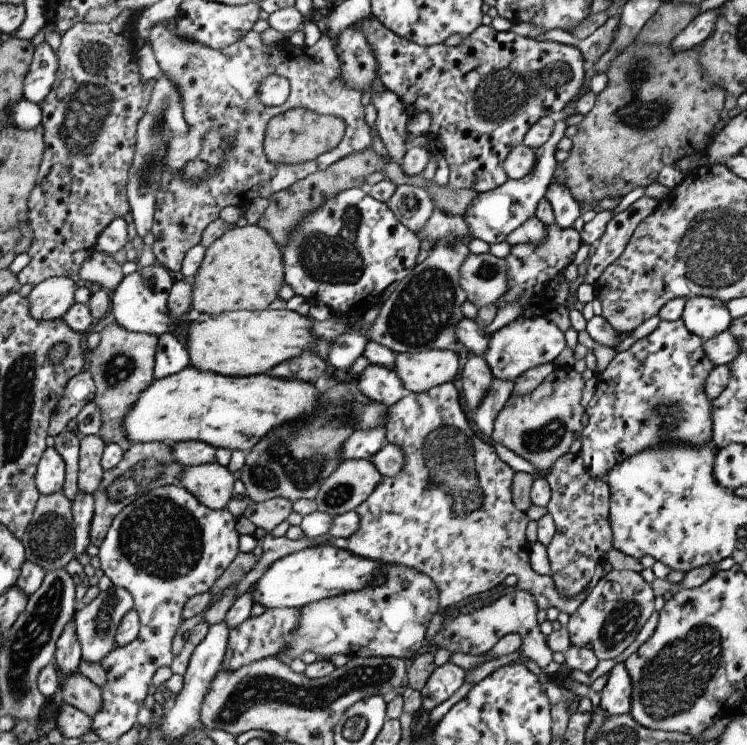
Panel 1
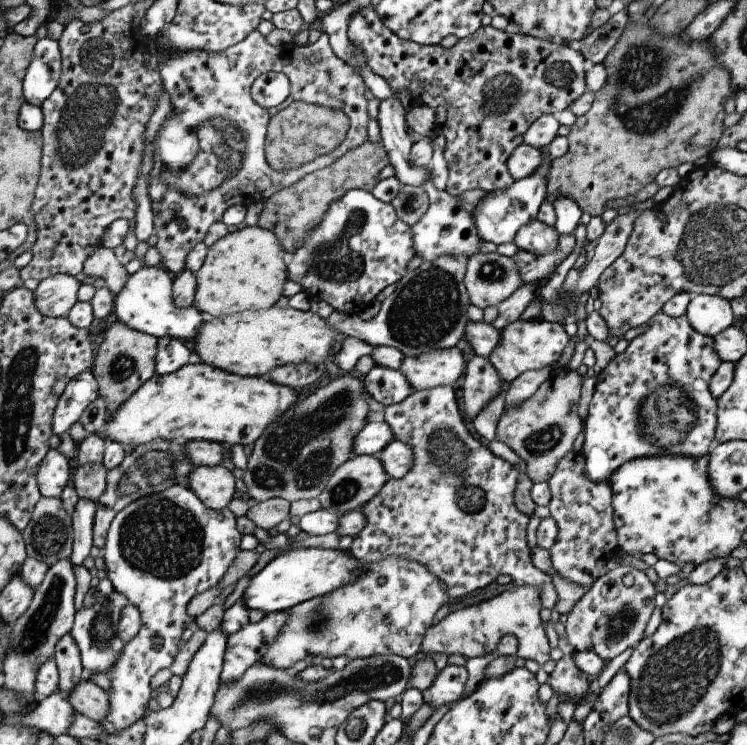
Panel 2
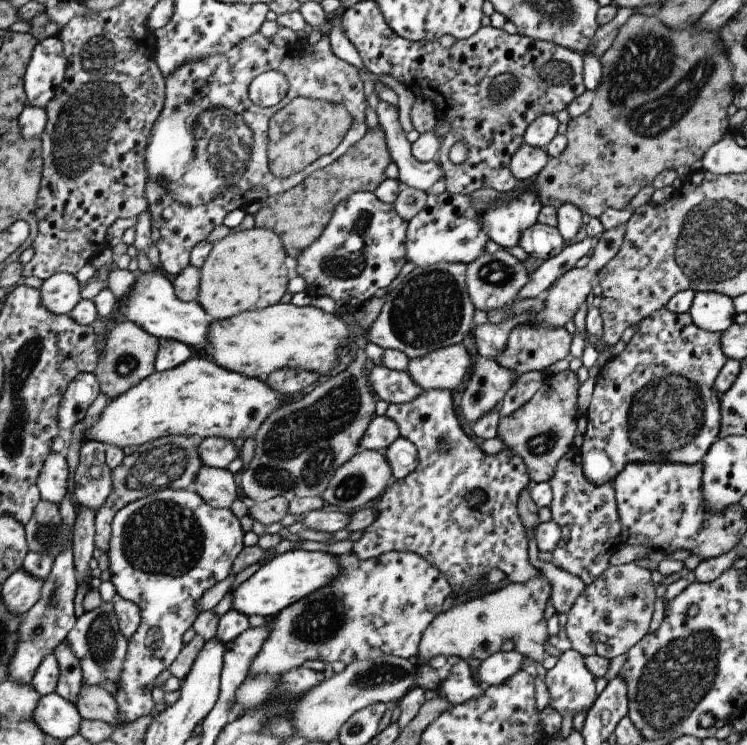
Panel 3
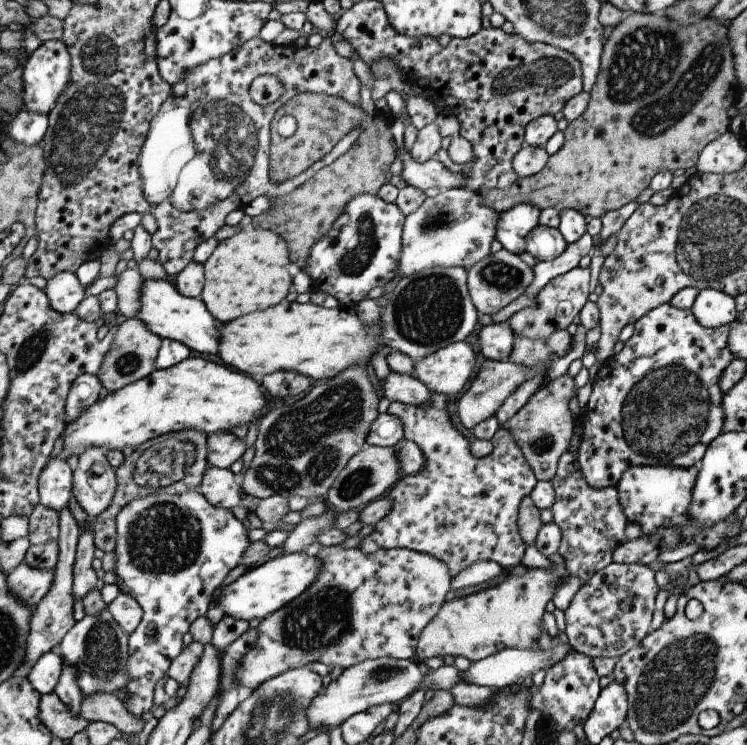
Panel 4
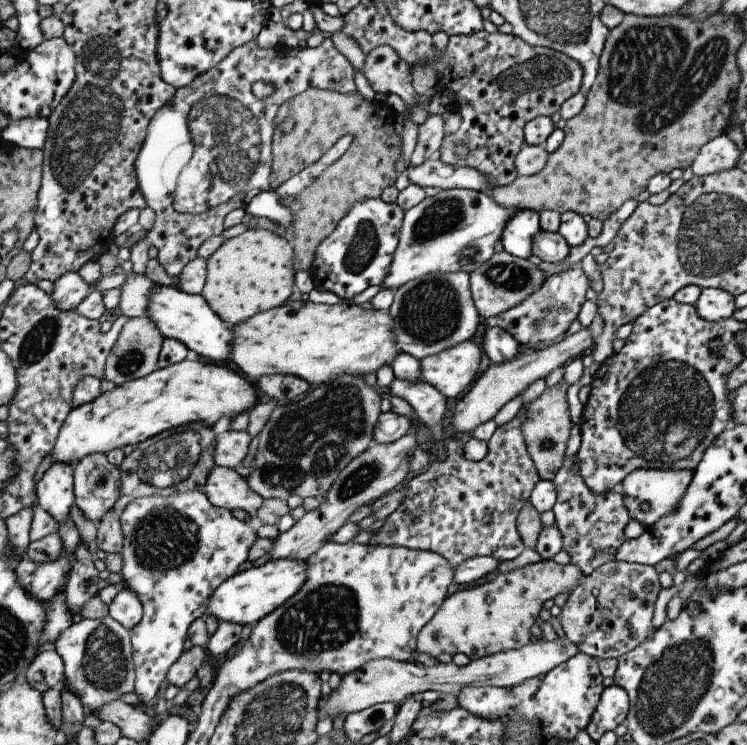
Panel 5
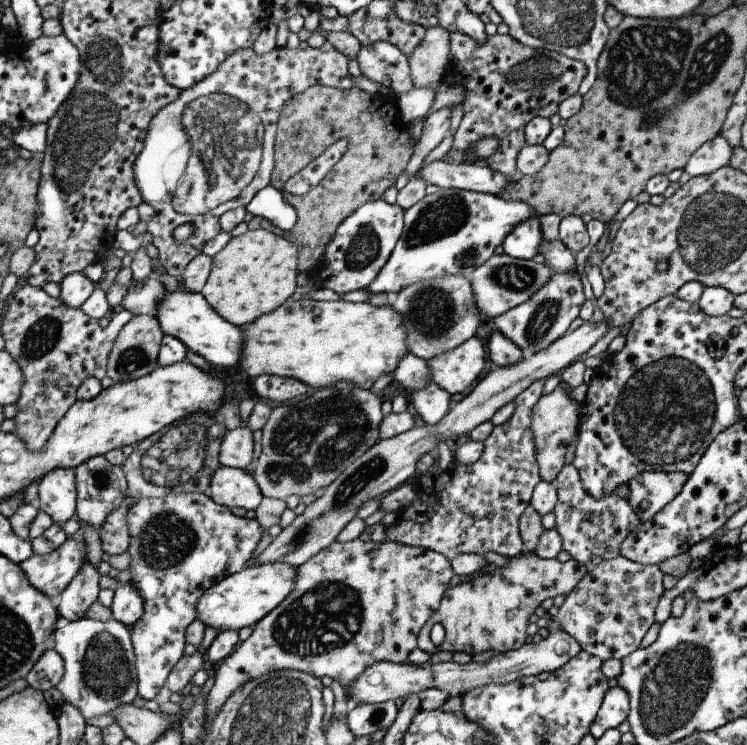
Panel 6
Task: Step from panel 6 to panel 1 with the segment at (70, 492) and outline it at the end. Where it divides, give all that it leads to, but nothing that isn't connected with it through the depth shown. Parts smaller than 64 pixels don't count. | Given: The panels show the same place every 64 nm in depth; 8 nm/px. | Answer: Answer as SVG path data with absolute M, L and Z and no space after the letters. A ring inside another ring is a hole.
M46 448L42 454L35 480L40 495L50 495L62 490L66 480L66 464L54 448Z

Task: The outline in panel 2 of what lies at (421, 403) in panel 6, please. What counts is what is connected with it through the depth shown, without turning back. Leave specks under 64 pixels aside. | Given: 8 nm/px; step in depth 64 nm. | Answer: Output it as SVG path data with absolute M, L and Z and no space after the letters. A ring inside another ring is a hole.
M376 364L362 376L362 382L366 393L384 407L398 404L414 392L400 369L394 370Z

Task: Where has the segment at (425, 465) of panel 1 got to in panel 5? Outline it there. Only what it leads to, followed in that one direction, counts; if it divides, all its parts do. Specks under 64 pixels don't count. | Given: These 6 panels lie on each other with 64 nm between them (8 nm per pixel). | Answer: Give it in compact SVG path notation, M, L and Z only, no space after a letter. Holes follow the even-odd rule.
M398 396L390 400L391 412L406 416L412 429L424 434L432 461L424 472L411 475L399 488L404 490L402 504L386 518L382 528L373 533L369 545L384 544L434 552L444 556L454 570L460 562L472 556L490 556L498 561L520 556L525 547L518 533L517 517L540 480L522 435L520 414L507 424L496 426L483 460L466 460L462 452L464 444L450 435L444 437L448 456L439 460L431 432L427 432L415 417L410 404Z

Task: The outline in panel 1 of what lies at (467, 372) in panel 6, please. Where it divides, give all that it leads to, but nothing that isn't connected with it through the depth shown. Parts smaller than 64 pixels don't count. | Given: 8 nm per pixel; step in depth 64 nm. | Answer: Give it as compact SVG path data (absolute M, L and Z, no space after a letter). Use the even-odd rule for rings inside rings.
M426 350L416 354L398 353L393 370L406 392L421 394L453 382L460 368L459 357L452 350Z

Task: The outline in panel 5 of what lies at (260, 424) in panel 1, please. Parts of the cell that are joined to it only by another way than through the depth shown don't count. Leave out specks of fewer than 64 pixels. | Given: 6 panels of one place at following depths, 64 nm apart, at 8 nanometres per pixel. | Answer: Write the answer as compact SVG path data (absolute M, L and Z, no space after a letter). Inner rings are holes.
M193 356L181 361L180 363L158 369L149 376L126 382L121 386L116 386L110 392L100 394L98 398L89 404L82 404L78 408L72 408L66 416L66 420L60 426L60 433L54 448L50 450L50 455L55 462L60 464L72 464L80 462L82 458L96 453L108 453L124 446L134 446L141 444L148 438L153 438L160 432L178 426L202 422L202 426L214 427L218 420L234 420L242 412L252 411L259 402L259 394L253 382L248 382L240 374L236 374L227 365L212 364L205 360L196 360Z

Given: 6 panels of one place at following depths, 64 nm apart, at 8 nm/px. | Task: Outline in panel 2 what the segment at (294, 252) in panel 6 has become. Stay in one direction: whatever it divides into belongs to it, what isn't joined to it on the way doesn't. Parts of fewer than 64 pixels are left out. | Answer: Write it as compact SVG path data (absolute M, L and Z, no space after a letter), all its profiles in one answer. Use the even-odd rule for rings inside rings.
M245 225L235 232L228 232L209 247L204 264L195 272L197 287L193 305L214 318L274 306L283 295L287 281L284 252L278 237L261 226Z

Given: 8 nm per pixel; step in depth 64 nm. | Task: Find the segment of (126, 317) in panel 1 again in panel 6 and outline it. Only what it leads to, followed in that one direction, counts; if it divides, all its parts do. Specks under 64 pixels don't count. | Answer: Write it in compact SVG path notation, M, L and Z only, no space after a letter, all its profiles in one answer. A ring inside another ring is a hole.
M181 288L177 292L169 292L156 308L156 318L164 335L171 335L180 340L187 349L202 356L216 370L230 373L234 366L240 364L244 332L242 327L227 322L208 304L201 293L189 292Z

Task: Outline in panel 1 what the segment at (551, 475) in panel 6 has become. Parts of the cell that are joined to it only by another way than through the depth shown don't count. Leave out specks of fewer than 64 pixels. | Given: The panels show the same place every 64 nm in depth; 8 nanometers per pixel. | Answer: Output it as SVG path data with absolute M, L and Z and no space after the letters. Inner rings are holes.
M556 367L534 392L526 396L511 396L494 420L492 440L530 462L536 478L544 478L554 462L567 454L573 442L582 437L584 386L585 379L573 367Z

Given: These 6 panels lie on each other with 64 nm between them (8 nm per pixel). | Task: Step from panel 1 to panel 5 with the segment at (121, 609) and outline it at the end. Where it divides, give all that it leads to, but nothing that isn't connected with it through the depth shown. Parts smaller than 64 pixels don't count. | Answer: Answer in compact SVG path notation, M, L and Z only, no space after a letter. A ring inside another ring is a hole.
M110 615L74 622L58 636L55 645L55 652L64 664L63 688L80 698L87 715L100 710L108 702L120 700L126 693L134 692L131 634Z

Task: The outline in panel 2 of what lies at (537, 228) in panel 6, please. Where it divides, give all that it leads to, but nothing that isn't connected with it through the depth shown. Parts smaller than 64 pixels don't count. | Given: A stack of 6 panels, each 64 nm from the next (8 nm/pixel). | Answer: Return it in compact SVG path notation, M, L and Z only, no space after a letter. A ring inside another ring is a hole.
M547 147L540 150L543 152L543 159L534 174L514 181L508 188L490 191L477 202L470 214L482 241L494 242L497 245L513 242L514 235L519 228L537 218L540 205L545 201L547 195L547 173L551 169L553 161L548 154Z

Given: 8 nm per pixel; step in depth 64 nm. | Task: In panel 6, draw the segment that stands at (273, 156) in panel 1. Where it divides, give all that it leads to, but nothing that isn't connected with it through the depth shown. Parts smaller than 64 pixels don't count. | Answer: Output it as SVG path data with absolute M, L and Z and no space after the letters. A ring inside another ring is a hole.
M315 85L283 105L277 121L271 186L282 190L284 179L293 177L341 139L349 140L346 153L316 187L303 196L284 192L284 201L297 213L297 222L290 231L281 230L261 217L254 217L249 223L249 230L265 229L294 244L298 248L299 273L315 271L338 226L354 210L366 202L383 199L384 192L395 187L414 148L409 143L408 124L399 114L397 95L392 91L368 93L357 87L343 90Z

